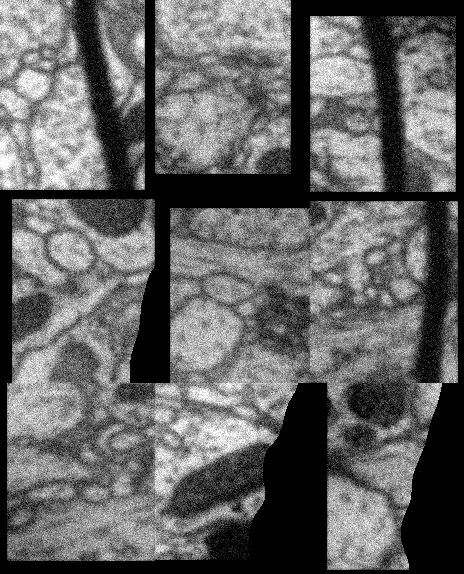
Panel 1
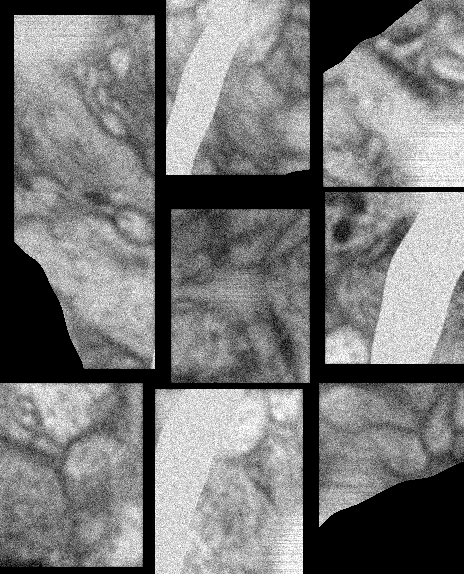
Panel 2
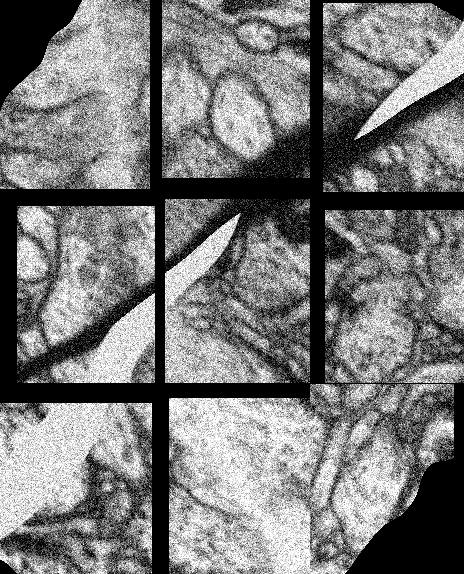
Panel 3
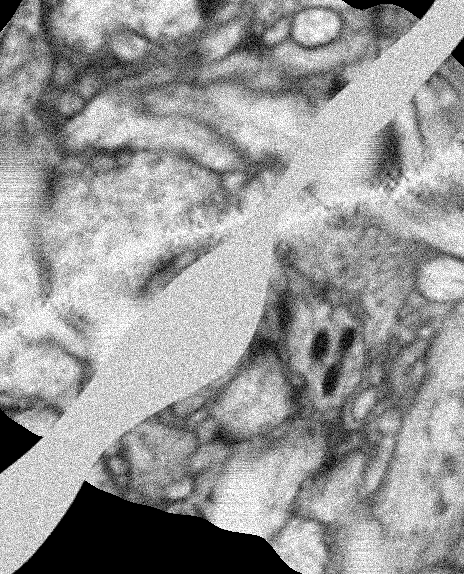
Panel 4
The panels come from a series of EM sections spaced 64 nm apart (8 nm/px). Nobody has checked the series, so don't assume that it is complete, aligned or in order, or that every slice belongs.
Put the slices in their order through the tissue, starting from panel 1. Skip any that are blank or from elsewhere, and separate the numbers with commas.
1, 4, 2, 3

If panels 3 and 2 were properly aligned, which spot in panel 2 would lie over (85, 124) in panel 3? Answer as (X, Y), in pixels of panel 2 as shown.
(330, 462)

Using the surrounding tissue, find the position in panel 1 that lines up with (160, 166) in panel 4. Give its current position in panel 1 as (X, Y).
(49, 8)

